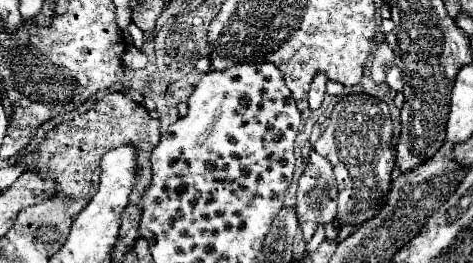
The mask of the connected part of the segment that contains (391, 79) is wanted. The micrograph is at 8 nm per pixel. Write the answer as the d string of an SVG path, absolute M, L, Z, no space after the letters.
M390 64L390 66L386 68L386 84L388 84L392 90L396 90L396 92L402 90L402 74L400 74L400 70L398 70L396 64Z

